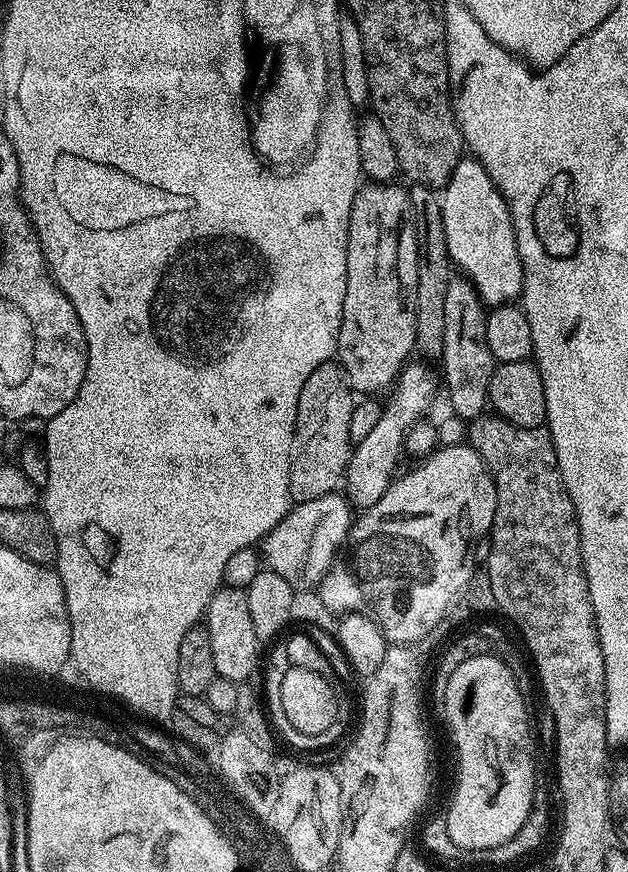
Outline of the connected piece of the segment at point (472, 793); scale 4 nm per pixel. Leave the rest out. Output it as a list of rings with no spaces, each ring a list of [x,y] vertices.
[[[467,660],[464,668],[454,670],[446,682],[446,692],[443,694],[442,703],[444,703],[444,720],[447,730],[456,731],[456,740],[458,741],[458,767],[460,773],[456,776],[456,793],[452,796],[452,805],[446,810],[447,831],[455,846],[463,848],[465,845],[487,846],[496,844],[498,838],[507,838],[512,836],[512,831],[520,828],[520,819],[524,812],[528,812],[528,757],[532,755],[531,748],[528,747],[528,727],[524,724],[524,708],[520,708],[520,696],[516,696],[516,688],[512,688],[512,676],[496,664],[496,660]]]

